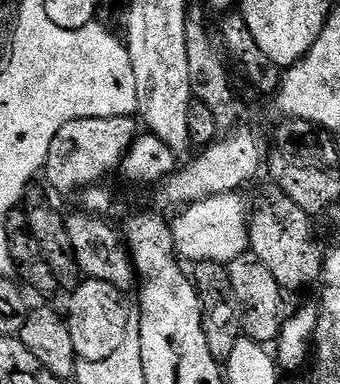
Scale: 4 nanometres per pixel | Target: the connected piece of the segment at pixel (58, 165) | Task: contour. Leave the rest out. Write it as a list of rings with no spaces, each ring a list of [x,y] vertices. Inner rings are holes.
[[[133,116],[79,118],[75,122],[67,122],[67,126],[63,126],[59,134],[55,134],[55,142],[51,142],[51,150],[43,169],[46,182],[57,192],[74,194],[100,185],[104,176],[120,169],[130,146],[136,142],[139,135],[136,123],[138,121]]]

